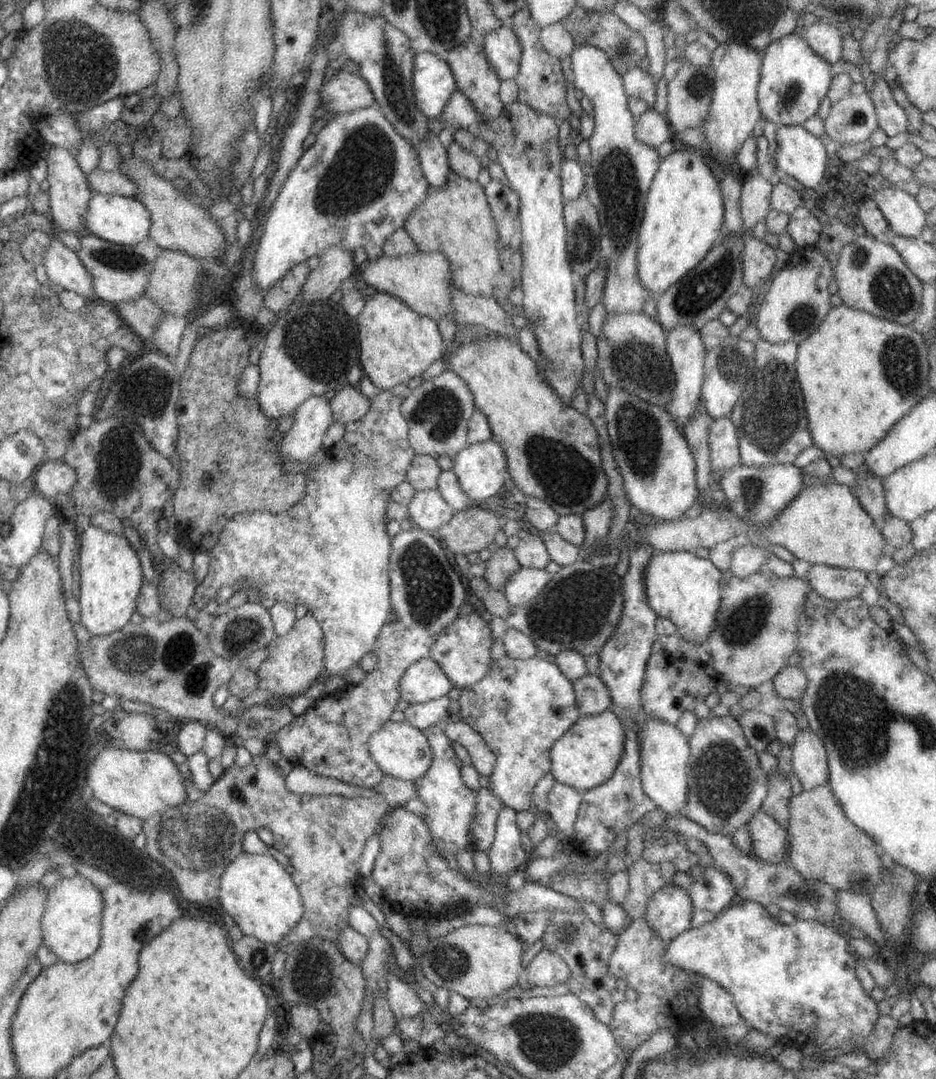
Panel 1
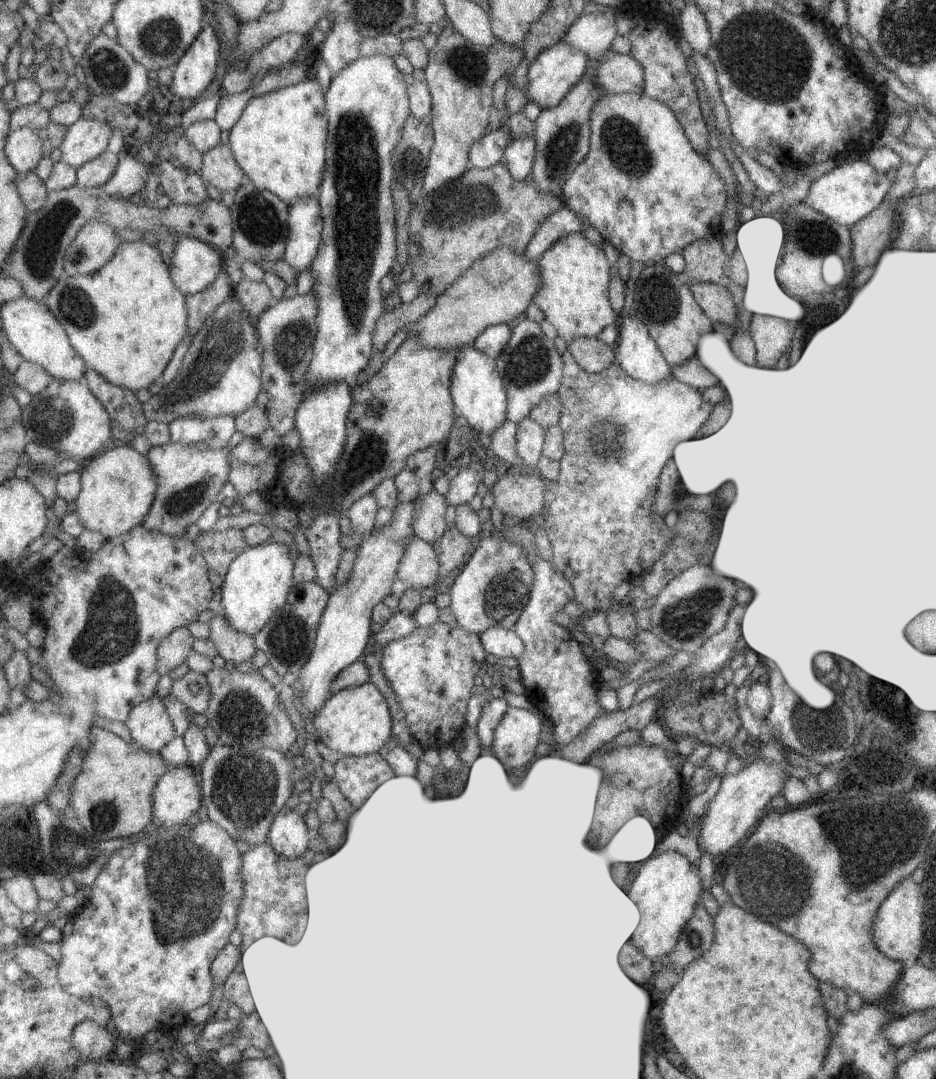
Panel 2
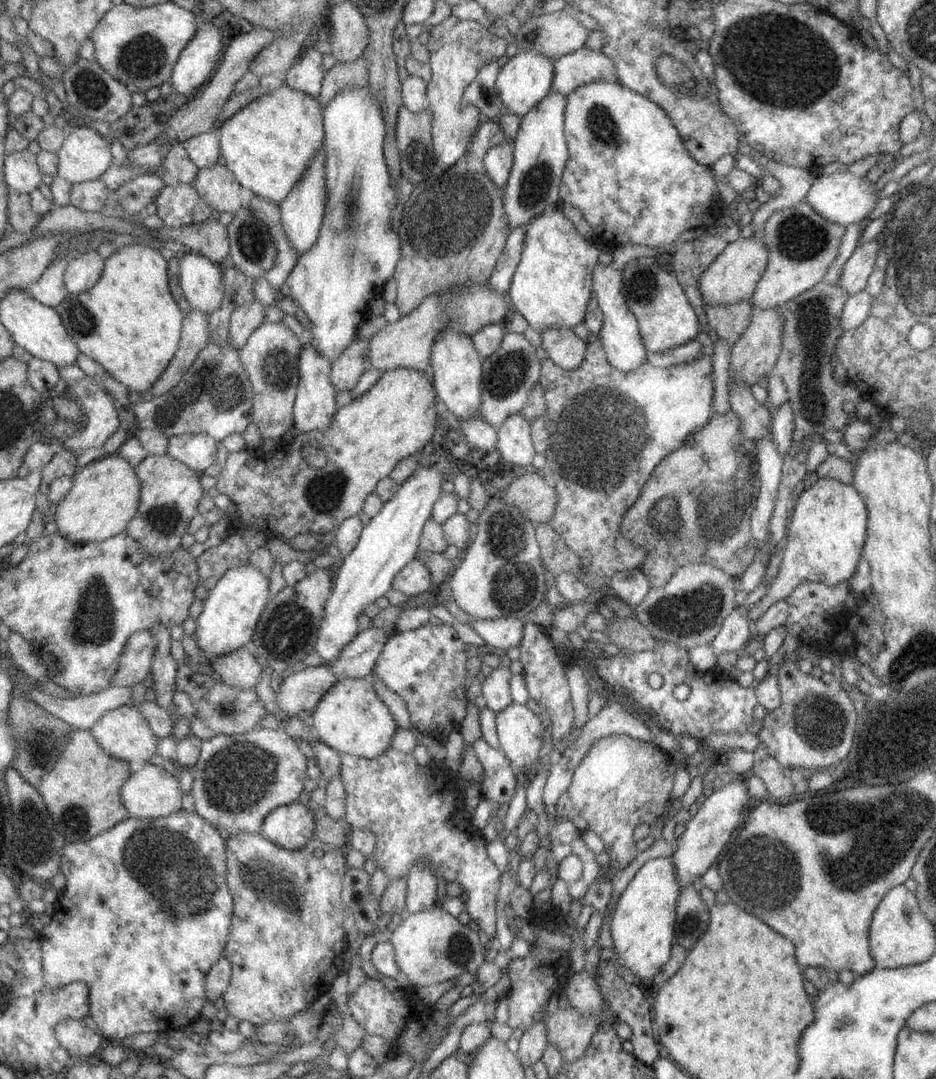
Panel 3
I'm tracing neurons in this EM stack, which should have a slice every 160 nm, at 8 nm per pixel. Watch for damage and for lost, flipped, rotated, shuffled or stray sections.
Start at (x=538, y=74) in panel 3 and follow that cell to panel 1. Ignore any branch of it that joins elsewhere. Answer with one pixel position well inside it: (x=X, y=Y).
(x=433, y=83)

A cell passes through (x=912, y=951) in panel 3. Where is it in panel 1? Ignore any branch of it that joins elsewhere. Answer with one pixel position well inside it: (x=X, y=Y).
(x=72, y=922)

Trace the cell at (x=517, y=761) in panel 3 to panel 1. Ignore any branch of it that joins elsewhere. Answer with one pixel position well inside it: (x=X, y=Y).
(x=400, y=750)

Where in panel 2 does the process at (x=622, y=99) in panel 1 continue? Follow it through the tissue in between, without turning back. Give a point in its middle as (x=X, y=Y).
(x=367, y=102)

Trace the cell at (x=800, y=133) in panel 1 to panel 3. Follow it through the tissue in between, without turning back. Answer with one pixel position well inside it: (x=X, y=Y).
(x=199, y=62)

